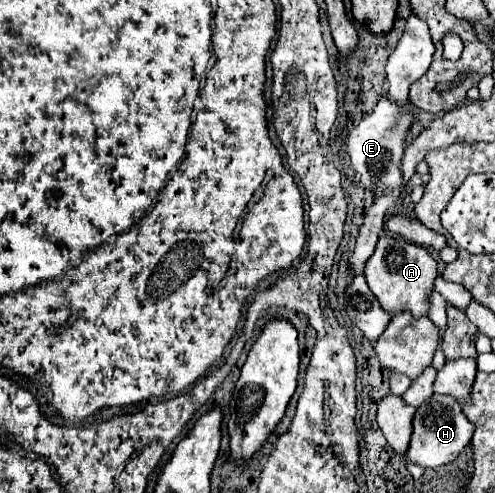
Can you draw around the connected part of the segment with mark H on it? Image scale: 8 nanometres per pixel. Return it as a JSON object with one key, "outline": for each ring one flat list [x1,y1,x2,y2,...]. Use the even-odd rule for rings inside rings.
{"outline":[[433,394,425,400,413,416,413,436,407,450,407,458,413,464,423,468,439,468,447,462,453,462,459,452,471,442,473,424,465,418,459,402,449,394]]}

